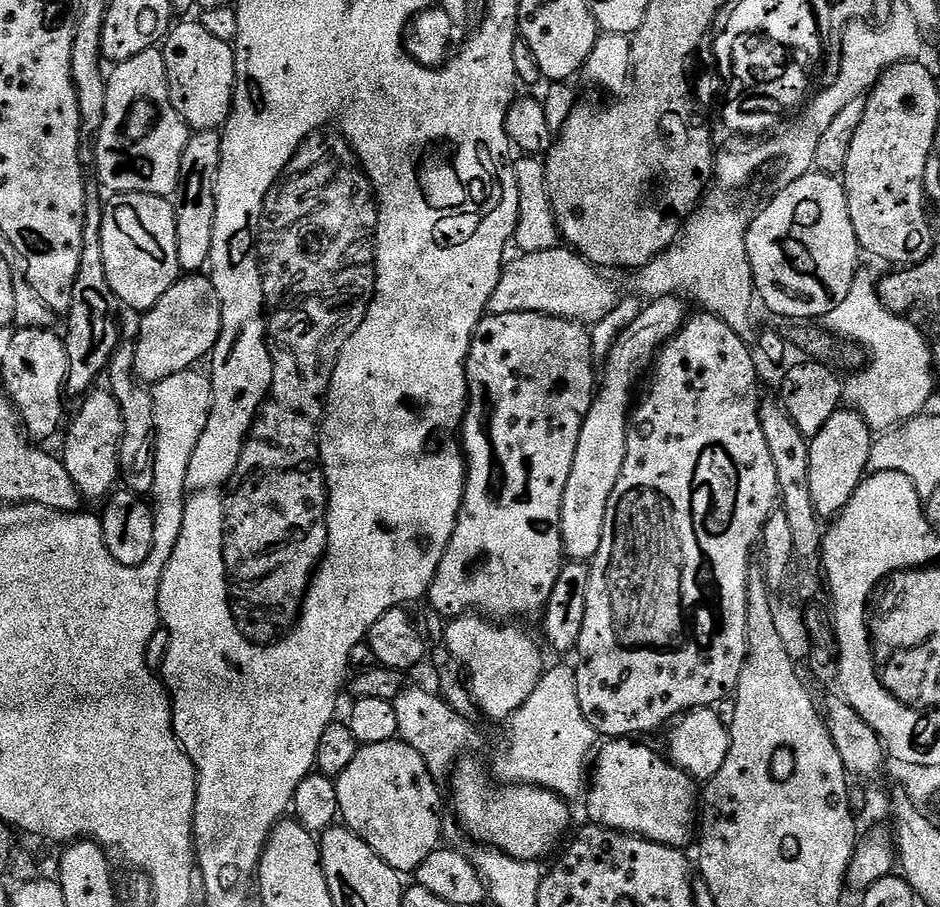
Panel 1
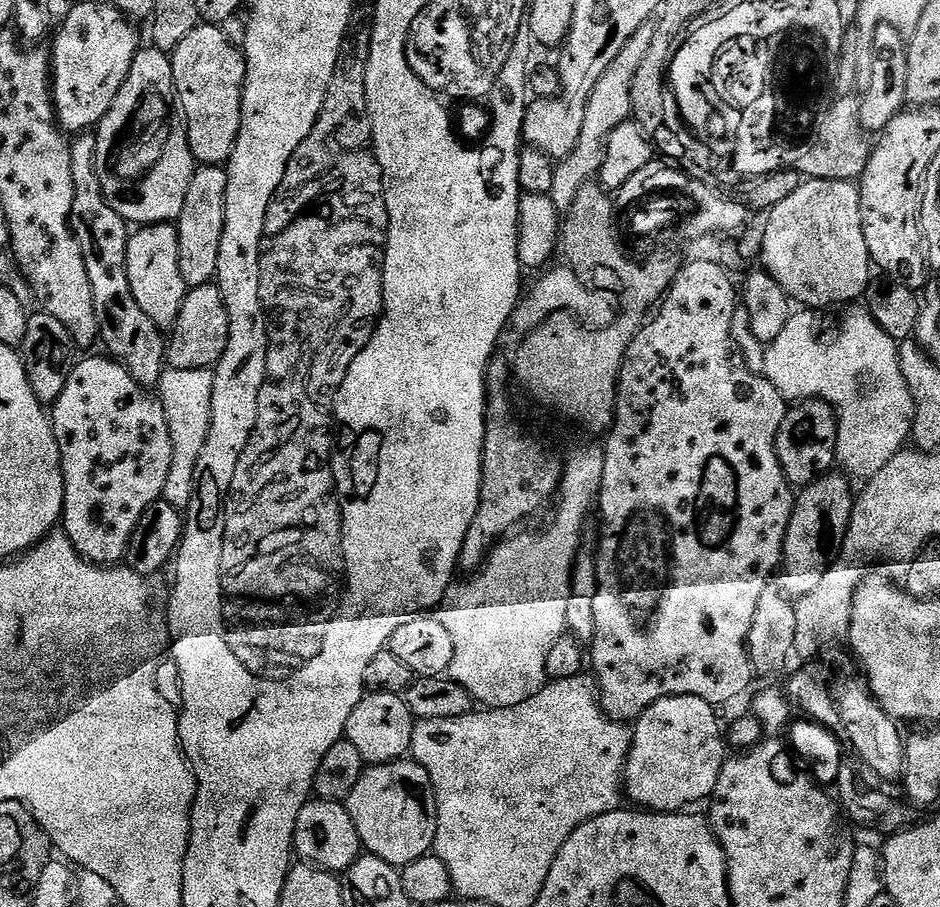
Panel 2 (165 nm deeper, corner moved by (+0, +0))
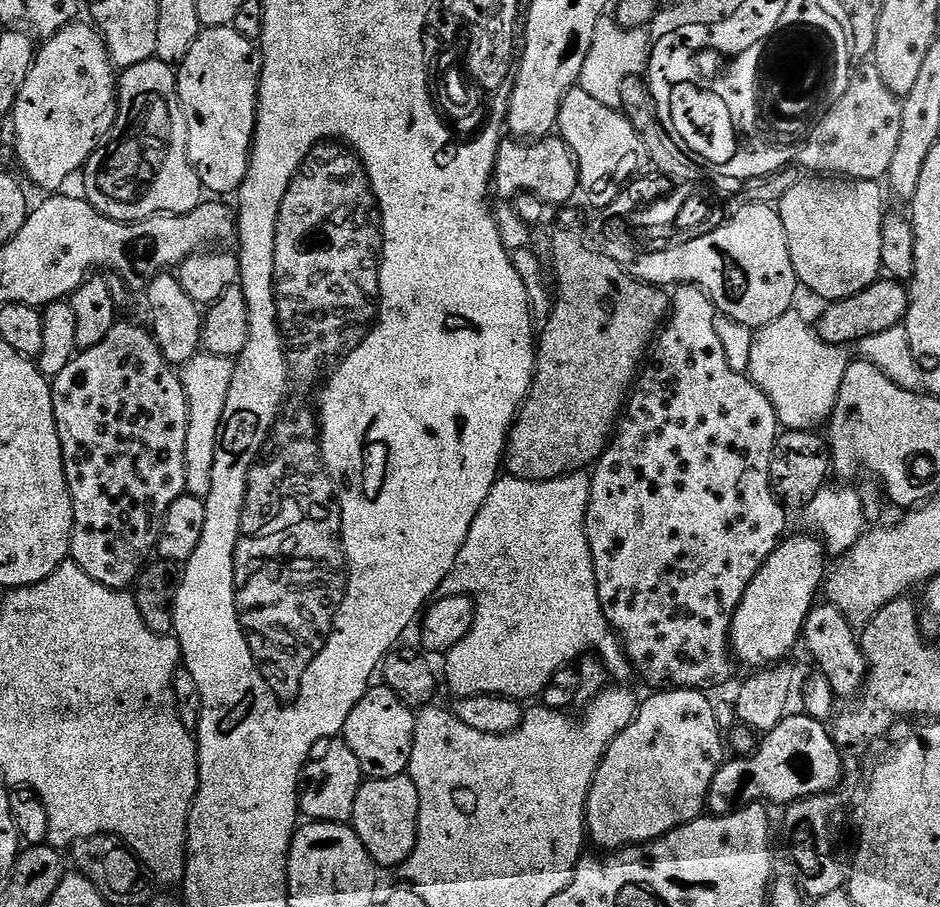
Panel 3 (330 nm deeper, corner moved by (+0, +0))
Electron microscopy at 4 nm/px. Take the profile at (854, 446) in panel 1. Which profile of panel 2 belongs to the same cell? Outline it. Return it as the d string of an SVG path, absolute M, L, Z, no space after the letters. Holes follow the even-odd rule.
M825 474L812 481L795 497L792 505L792 517L784 539L783 559L796 568L816 568L827 565L839 552L846 530L852 521L854 491L848 483L849 477L844 474L832 476Z

